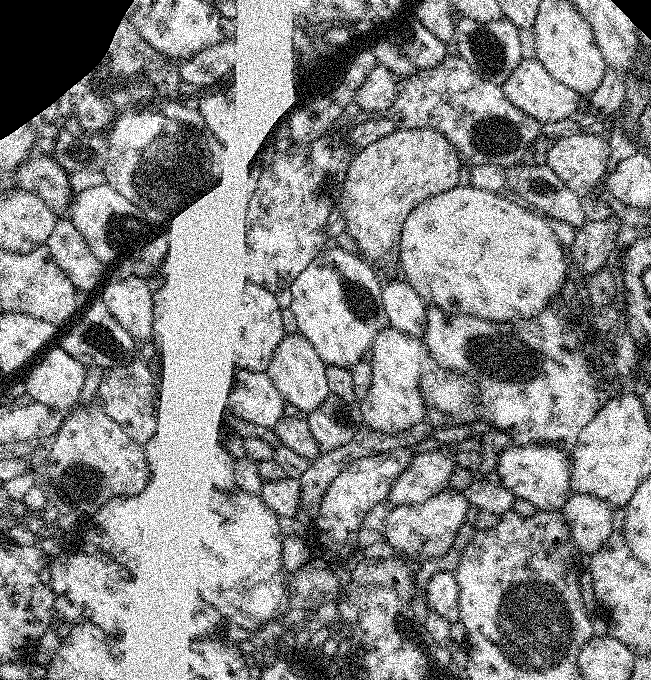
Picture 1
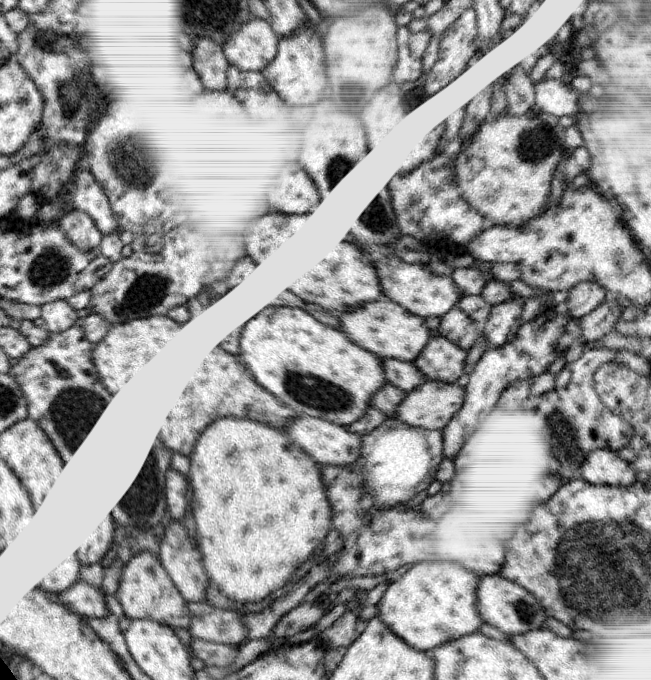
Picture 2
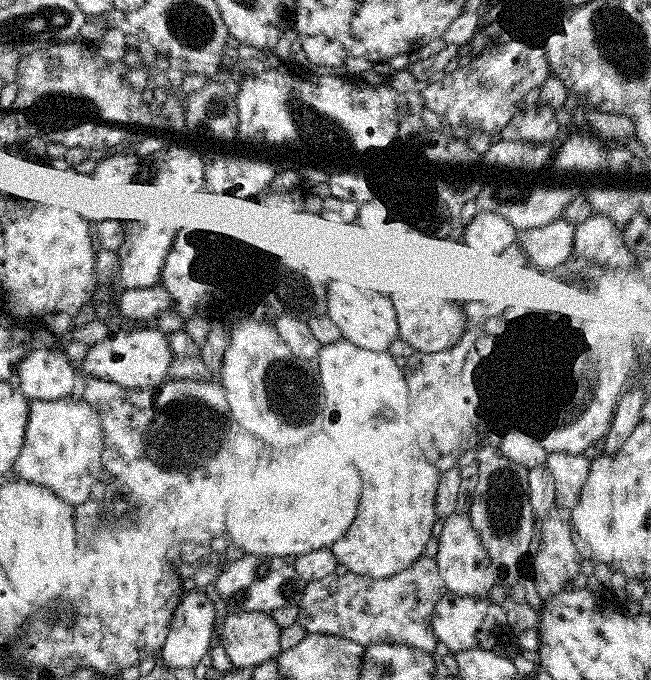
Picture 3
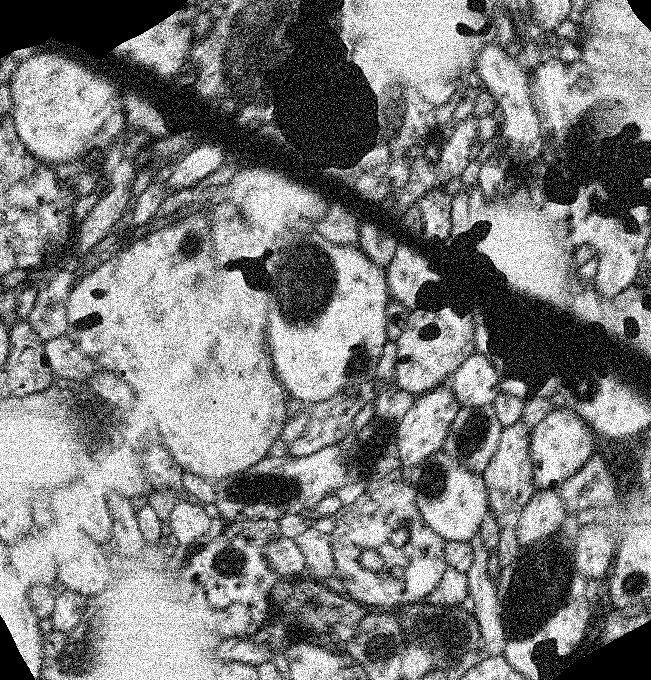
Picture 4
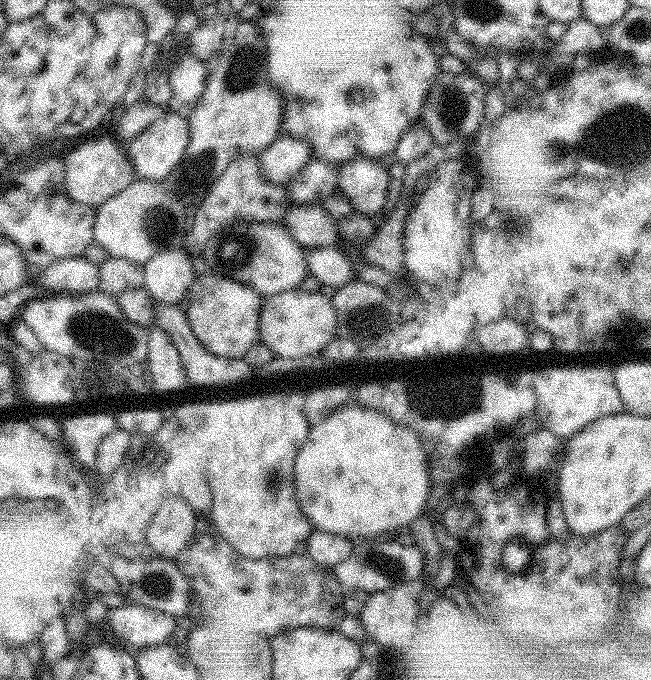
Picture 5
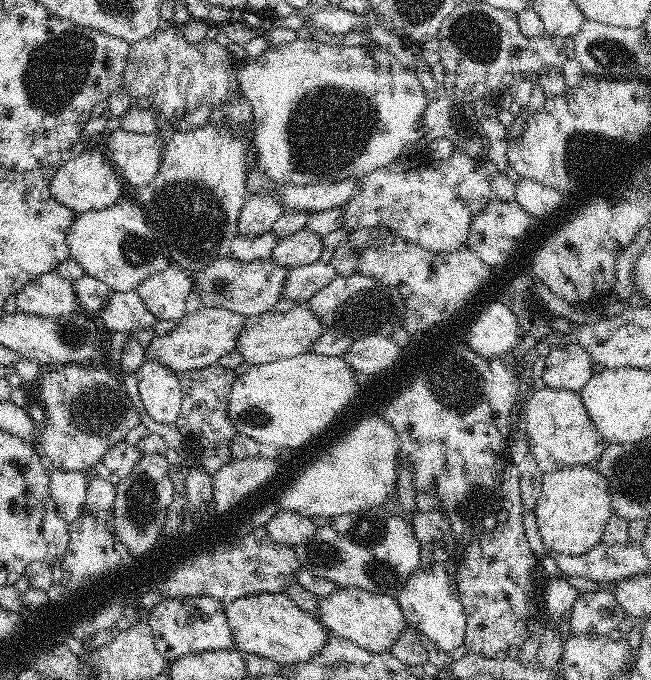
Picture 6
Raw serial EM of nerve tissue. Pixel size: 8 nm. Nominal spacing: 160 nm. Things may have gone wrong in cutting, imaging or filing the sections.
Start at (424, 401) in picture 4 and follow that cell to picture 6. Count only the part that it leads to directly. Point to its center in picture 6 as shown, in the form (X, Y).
(158, 386)

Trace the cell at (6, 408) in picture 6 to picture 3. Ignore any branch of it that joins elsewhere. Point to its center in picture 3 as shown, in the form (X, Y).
(627, 416)

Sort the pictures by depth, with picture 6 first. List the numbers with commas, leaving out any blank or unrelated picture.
6, 3, 5, 1, 2, 4

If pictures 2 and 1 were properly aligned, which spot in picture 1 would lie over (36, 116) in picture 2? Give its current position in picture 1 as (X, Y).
(180, 53)

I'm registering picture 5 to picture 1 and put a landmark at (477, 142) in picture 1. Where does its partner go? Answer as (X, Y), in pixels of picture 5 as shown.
(303, 568)

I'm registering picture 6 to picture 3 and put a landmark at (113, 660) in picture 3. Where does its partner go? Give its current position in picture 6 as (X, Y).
(522, 631)

